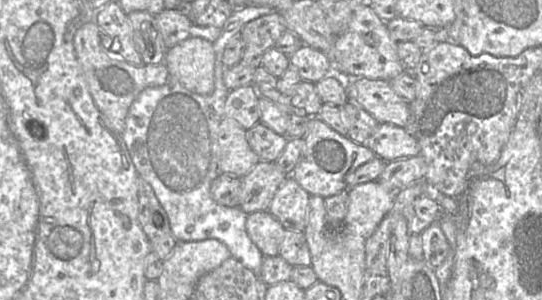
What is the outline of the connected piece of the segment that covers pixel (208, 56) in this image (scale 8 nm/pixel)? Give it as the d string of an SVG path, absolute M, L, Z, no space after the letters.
M191 36L167 49L163 64L168 68L169 82L199 95L213 91L215 53L208 40Z

